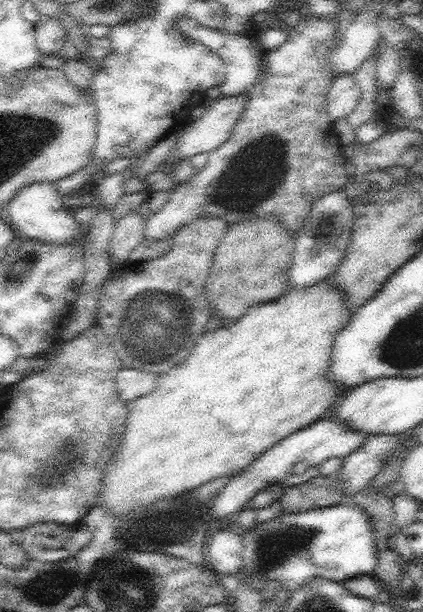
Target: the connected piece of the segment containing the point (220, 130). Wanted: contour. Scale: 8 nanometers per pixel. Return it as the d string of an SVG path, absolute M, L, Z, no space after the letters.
M248 93L220 96L199 120L188 121L186 130L178 135L176 146L172 150L172 158L192 158L203 152L211 153L222 146L240 123L248 99Z

